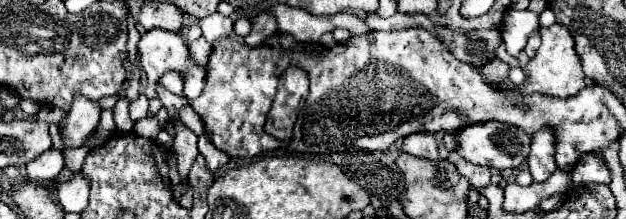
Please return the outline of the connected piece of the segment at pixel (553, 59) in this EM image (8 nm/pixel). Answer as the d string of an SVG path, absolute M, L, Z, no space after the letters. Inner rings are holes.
M554 23L548 29L542 29L542 45L534 59L530 59L526 67L526 81L522 87L514 87L512 91L528 95L528 93L542 93L542 95L554 95L554 97L572 97L580 89L586 87L586 77L582 71L582 61L576 53L574 35L568 27Z

